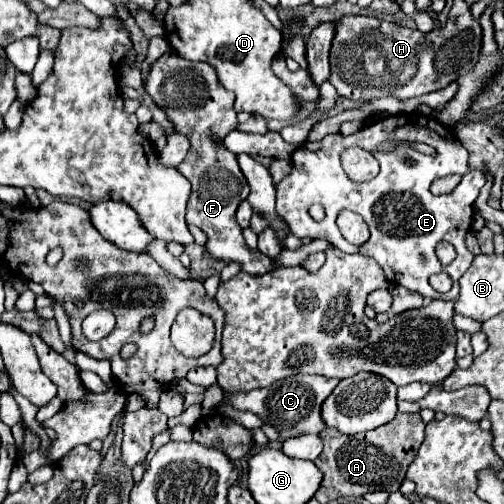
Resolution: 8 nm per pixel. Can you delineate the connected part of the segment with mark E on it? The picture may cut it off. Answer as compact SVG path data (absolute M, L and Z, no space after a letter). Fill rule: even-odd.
M418 114L413 121L407 117L381 117L371 125L365 125L361 131L345 137L341 133L327 135L321 141L307 141L301 147L293 151L293 169L291 173L277 185L277 213L289 223L293 235L297 237L309 237L309 239L325 239L333 247L339 247L345 253L365 253L369 257L375 257L375 261L381 265L389 281L395 281L397 285L407 287L409 291L421 293L429 299L457 299L459 295L459 279L473 261L473 253L465 247L465 235L471 229L473 223L473 203L479 197L481 187L485 185L485 175L481 171L469 171L467 165L467 151L457 141L451 129L445 125ZM385 141L397 141L399 145L393 151L377 153L375 149ZM407 143L425 143L435 149L435 155L423 155L415 151ZM347 147L361 147L375 155L375 159L381 165L381 171L375 179L365 183L353 183L343 167L341 167L341 151ZM411 157L415 165L405 165L403 159ZM447 173L461 173L463 181L455 187L451 195L433 195L429 191L429 185L433 179L447 175ZM311 203L321 203L325 209L323 221L313 221L307 213ZM341 209L349 209L359 213L365 223L371 229L371 239L357 247L351 245L341 237L339 227L335 225L335 217L341 213ZM439 241L449 241L457 249L457 259L443 267L439 259L435 257L435 245ZM447 271L453 279L451 290L445 294L437 293L429 285L429 275Z

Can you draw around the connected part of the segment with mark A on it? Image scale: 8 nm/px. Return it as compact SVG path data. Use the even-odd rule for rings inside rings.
M397 413L393 421L385 423L375 431L365 431L357 435L343 435L337 429L323 429L319 433L323 439L323 453L315 459L315 465L323 471L321 489L315 493L319 503L329 503L331 499L345 495L365 495L371 491L393 493L401 487L407 467L413 461L417 449L425 439L425 423L419 413Z

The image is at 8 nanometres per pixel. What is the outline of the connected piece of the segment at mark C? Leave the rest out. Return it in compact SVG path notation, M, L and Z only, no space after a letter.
M291 375L285 381L277 381L265 389L253 389L249 393L231 393L225 403L241 411L251 411L259 415L267 425L275 427L283 439L299 437L305 433L319 433L325 423L321 421L321 403L335 389L337 379L325 379L321 375Z

